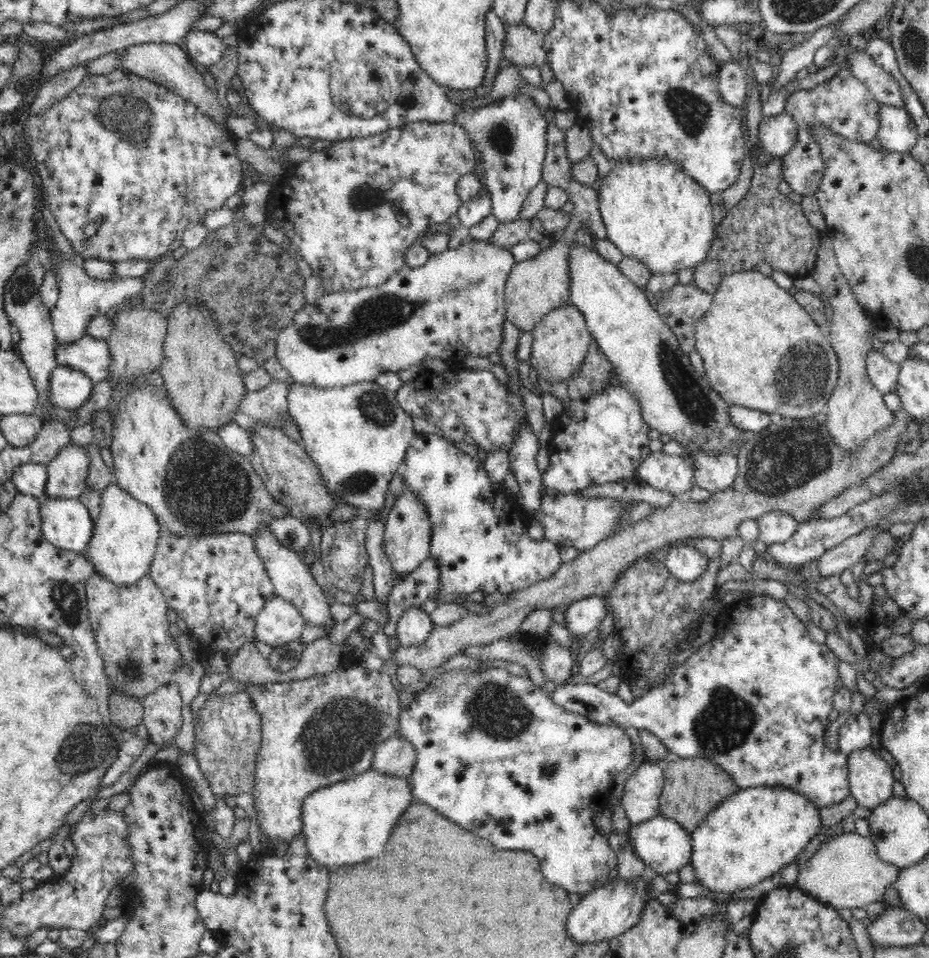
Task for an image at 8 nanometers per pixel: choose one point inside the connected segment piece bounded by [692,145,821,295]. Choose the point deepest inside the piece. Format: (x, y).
(765, 226)

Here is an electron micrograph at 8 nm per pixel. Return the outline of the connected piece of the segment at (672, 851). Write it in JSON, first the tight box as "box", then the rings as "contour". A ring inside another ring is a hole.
{"box":[628,814,692,875],"contour":[[[658,814],[644,822],[631,825],[628,832],[633,852],[659,875],[678,872],[683,866],[690,864],[692,854],[691,833],[684,830],[675,820]]]}

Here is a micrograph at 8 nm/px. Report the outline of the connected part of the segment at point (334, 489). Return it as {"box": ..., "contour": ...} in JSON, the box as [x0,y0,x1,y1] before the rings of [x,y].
{"box":[287,381,415,513],"contour":[[[292,381],[287,401],[289,418],[297,424],[302,436],[302,446],[320,469],[320,475],[337,504],[344,501],[349,506],[369,513],[382,510],[389,484],[400,469],[400,464],[405,461],[408,447],[415,438],[412,419],[400,406],[396,395],[382,386],[374,386],[374,381],[356,382],[338,390],[316,388]]]}

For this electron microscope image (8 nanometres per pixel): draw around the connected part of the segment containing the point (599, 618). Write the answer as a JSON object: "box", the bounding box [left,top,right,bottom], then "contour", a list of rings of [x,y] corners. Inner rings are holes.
{"box":[562,596,607,636],"contour":[[[589,596],[573,600],[562,608],[566,619],[566,628],[571,636],[586,636],[597,630],[607,615],[605,602],[601,597]]]}

